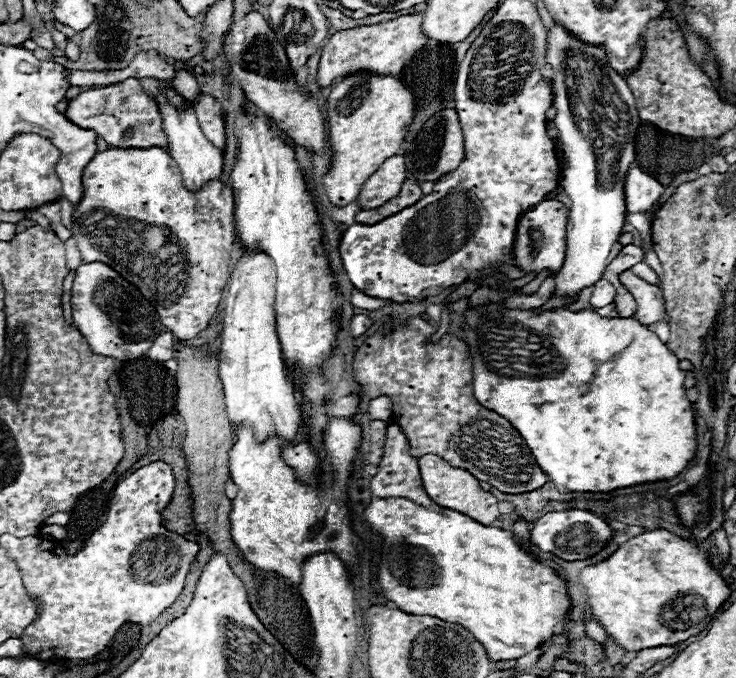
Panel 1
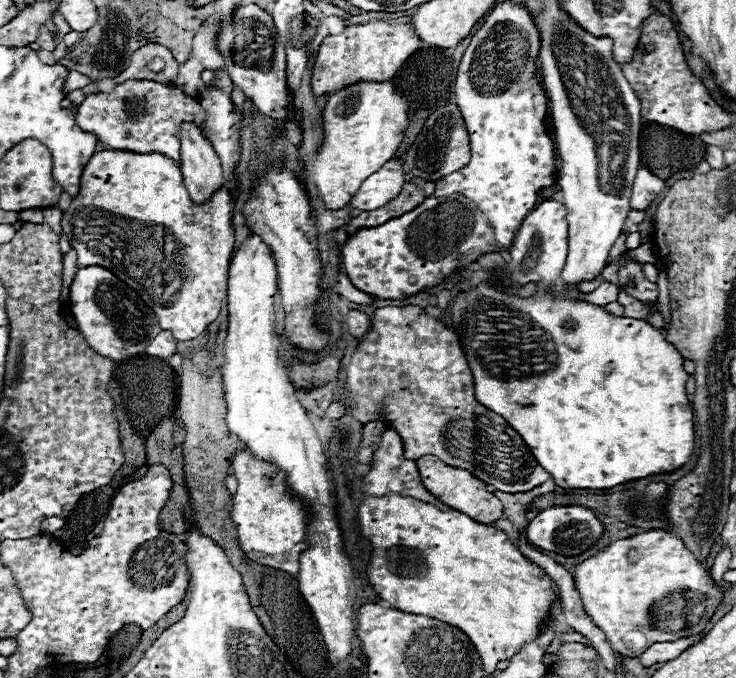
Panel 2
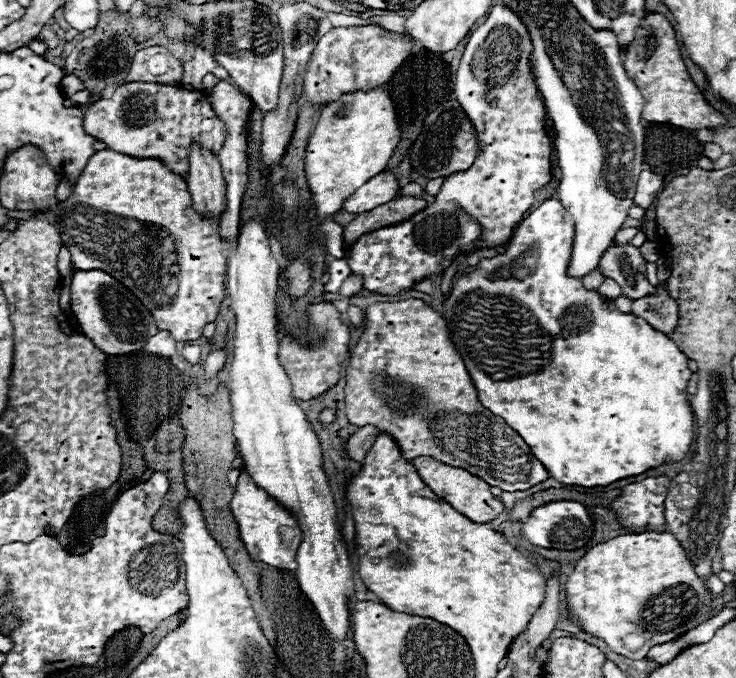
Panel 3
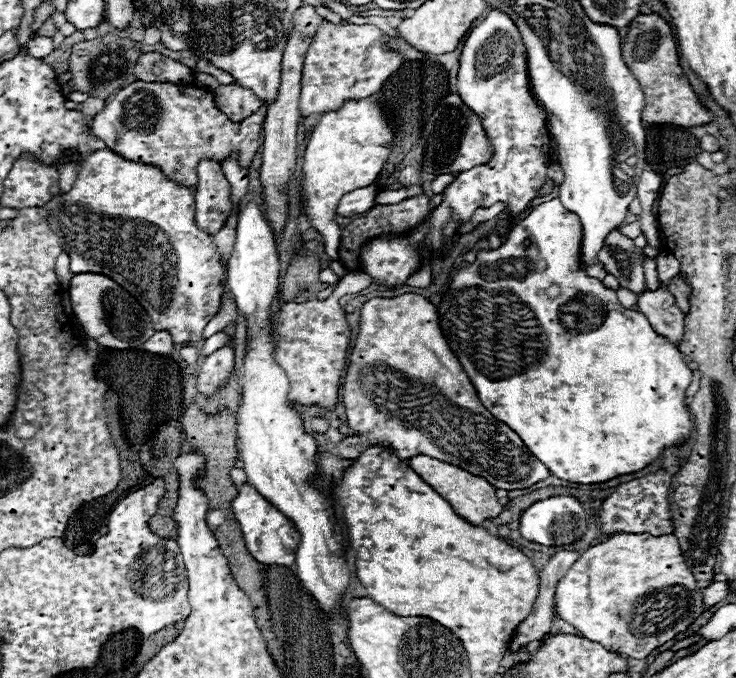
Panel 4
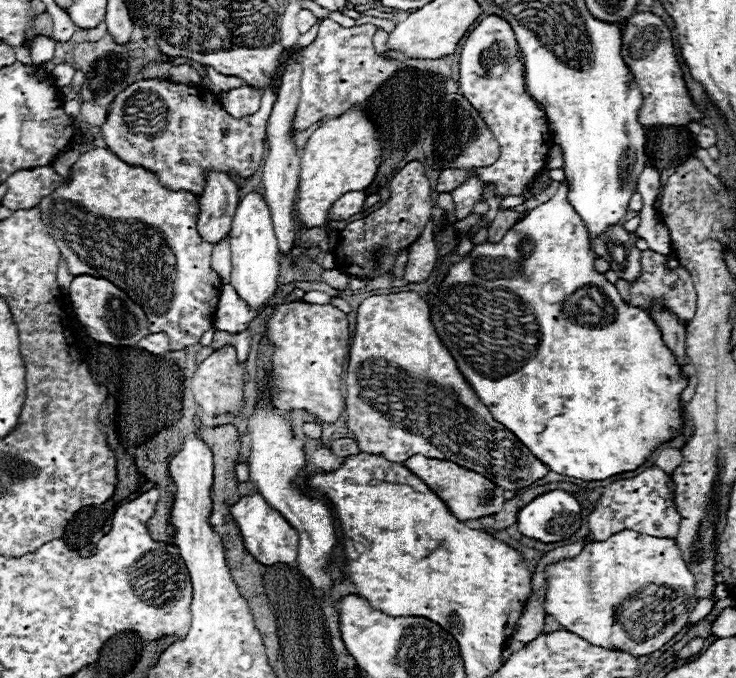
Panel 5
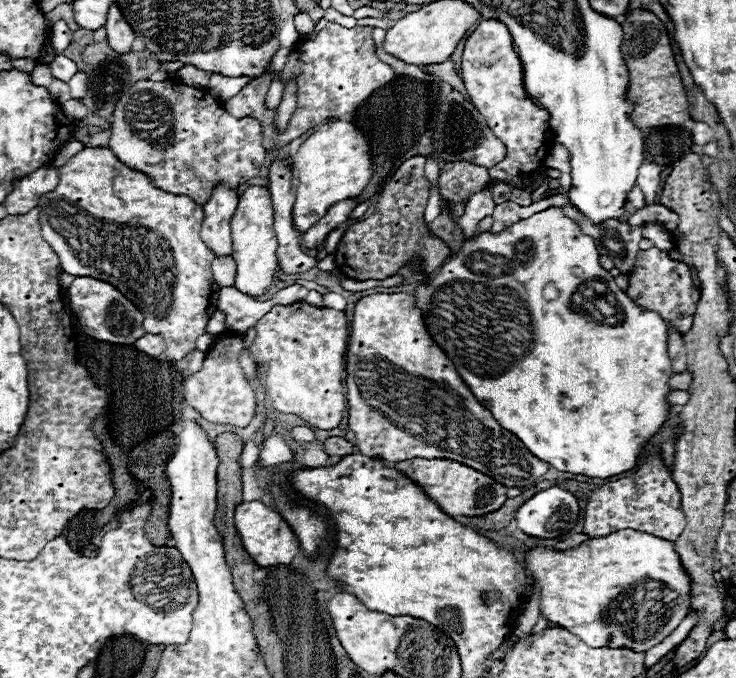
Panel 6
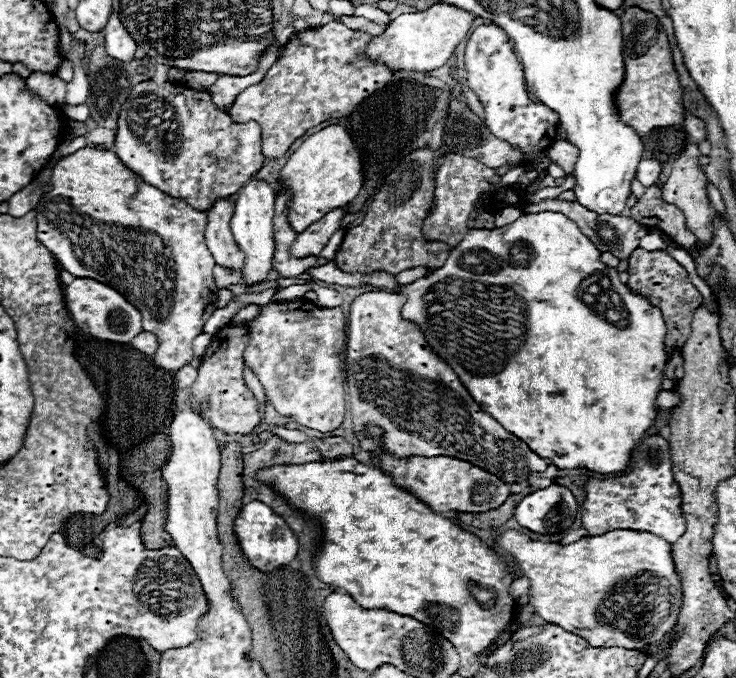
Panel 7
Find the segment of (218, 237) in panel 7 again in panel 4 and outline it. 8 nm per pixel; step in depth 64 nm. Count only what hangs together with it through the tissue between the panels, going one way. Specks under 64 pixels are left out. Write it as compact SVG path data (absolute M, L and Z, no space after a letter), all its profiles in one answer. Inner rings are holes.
M204 160L198 166L198 188L196 200L196 222L206 234L216 234L232 212L230 184L214 160Z

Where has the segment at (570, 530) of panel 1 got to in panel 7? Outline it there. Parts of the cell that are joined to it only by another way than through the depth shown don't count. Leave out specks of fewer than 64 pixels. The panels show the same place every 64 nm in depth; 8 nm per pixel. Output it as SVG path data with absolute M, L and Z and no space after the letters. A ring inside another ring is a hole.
M550 484L520 500L514 518L520 526L538 534L566 532L578 514L578 504L572 492L560 484Z

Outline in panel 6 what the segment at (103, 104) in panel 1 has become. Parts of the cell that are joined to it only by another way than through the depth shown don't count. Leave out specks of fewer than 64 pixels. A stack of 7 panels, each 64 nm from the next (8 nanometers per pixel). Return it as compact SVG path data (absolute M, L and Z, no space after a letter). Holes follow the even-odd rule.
M280 46L280 48L276 50L272 62L270 62L270 68L272 68L274 72L280 72L280 70L284 68L284 64L286 64L286 56L288 56L288 48L282 48L282 46ZM140 80L118 100L112 116L108 148L128 168L152 178L160 190L190 196L200 206L210 200L216 184L222 182L226 188L236 190L246 180L258 176L266 158L266 150L262 148L262 126L256 118L236 120L206 90L190 88L174 80ZM274 80L272 86L270 86L270 92L268 92L268 102L266 102L266 106L268 106L268 108L274 108L274 106L280 104L280 100L282 100L282 84Z

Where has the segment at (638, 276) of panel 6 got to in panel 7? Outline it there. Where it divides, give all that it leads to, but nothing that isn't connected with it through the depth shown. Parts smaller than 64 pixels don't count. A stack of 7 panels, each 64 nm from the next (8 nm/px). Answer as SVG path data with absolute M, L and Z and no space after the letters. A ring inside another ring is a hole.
M636 248L636 252L632 252L630 256L630 266L628 266L628 286L646 296L654 306L658 306L664 314L664 322L666 322L666 356L670 358L674 348L682 348L690 336L690 320L696 308L702 306L702 294L694 288L694 284L688 278L688 272L682 264L678 264L672 256L668 256L666 250L654 250L648 252L644 248Z

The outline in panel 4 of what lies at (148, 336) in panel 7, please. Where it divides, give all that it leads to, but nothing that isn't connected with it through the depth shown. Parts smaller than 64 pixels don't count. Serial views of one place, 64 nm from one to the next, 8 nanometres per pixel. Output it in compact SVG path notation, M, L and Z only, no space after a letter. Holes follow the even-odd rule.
M156 332L142 346L144 346L144 350L154 352L154 354L170 354L174 350L174 342L172 342L168 332Z

